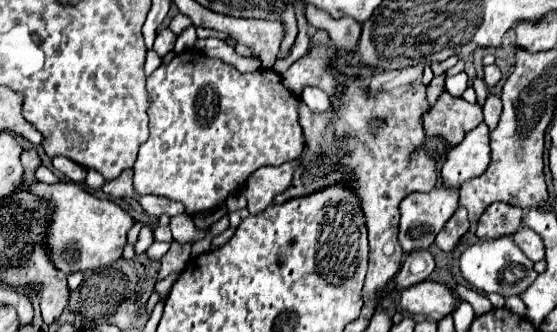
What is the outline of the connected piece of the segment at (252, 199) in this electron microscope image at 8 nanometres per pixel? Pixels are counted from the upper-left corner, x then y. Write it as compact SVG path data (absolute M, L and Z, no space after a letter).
M299 158L285 162L281 166L263 166L257 172L253 172L243 188L243 196L247 198L247 208L251 214L263 212L271 202L273 196L283 192L291 180L293 170L299 166Z

